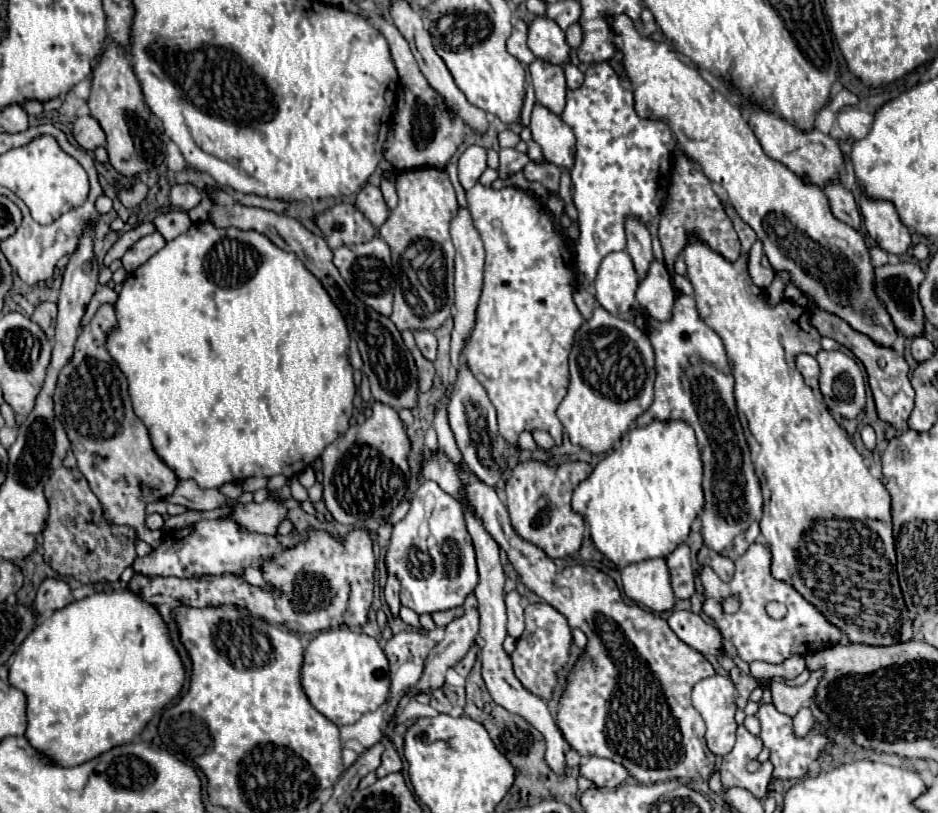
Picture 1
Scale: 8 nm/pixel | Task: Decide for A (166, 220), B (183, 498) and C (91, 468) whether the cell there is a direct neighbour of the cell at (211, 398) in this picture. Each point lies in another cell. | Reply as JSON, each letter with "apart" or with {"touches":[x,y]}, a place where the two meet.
{"A":{"touches":[181,233]},"B":{"touches":[197,483]},"C":{"touches":[130,396]}}

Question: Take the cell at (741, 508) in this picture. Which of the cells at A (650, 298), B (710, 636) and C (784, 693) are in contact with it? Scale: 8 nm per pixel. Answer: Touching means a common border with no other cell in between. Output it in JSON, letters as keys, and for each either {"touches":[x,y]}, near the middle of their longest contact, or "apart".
{"A":{"touches":[671,313]},"B":"apart","C":"apart"}

